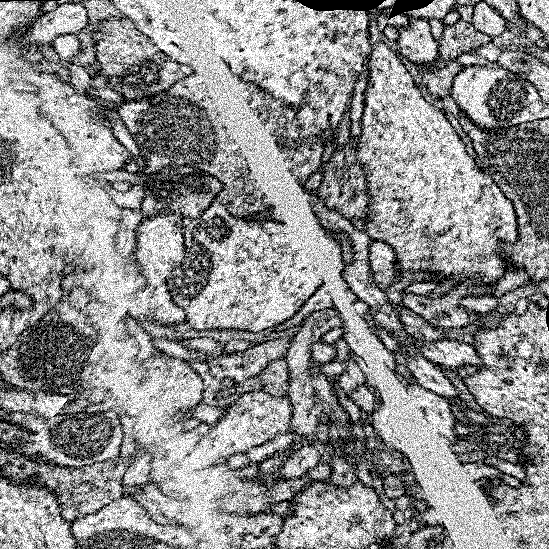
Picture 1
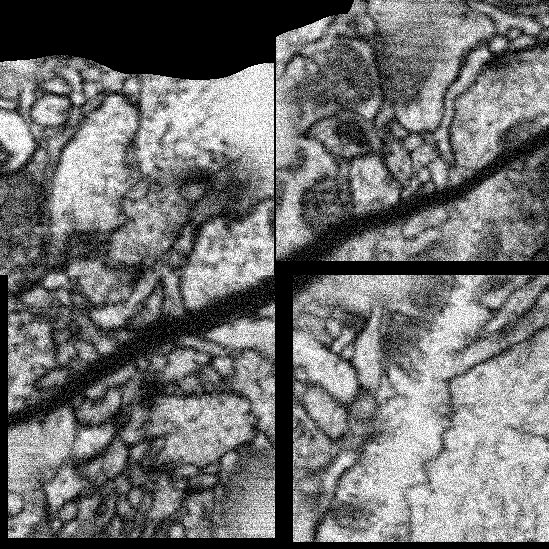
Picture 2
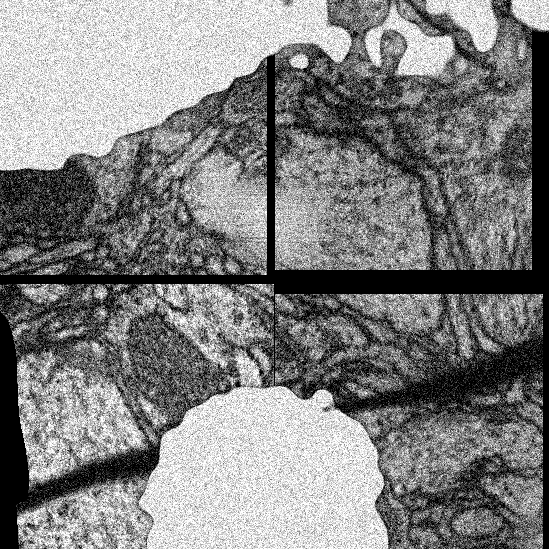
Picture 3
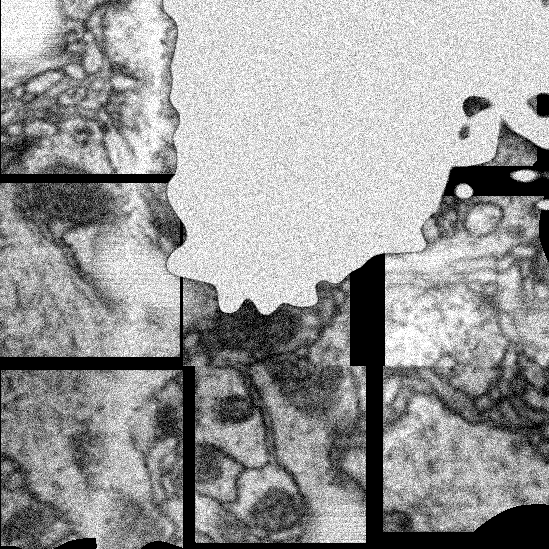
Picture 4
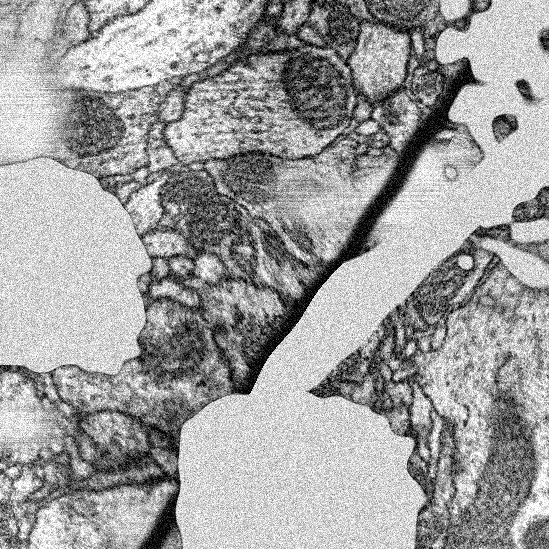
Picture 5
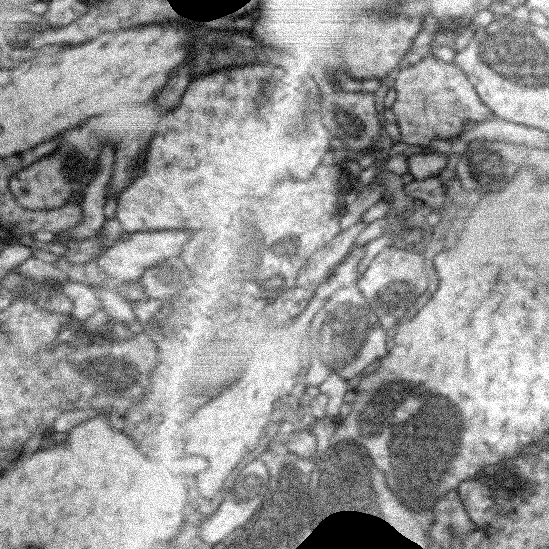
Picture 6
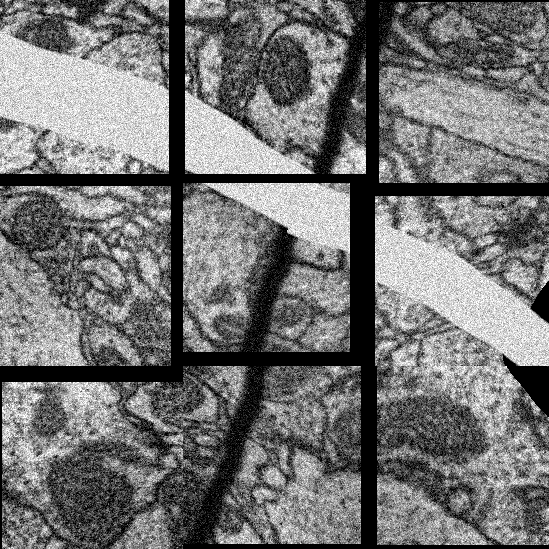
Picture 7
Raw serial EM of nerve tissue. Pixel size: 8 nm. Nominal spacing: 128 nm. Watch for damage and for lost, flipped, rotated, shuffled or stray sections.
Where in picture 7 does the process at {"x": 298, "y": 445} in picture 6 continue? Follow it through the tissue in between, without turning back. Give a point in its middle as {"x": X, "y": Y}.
{"x": 183, "y": 520}

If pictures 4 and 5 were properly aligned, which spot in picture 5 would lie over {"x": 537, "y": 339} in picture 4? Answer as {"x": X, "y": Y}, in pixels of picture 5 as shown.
{"x": 23, "y": 392}

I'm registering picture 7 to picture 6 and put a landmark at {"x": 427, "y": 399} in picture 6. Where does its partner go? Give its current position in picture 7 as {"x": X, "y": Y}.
{"x": 86, "y": 453}

